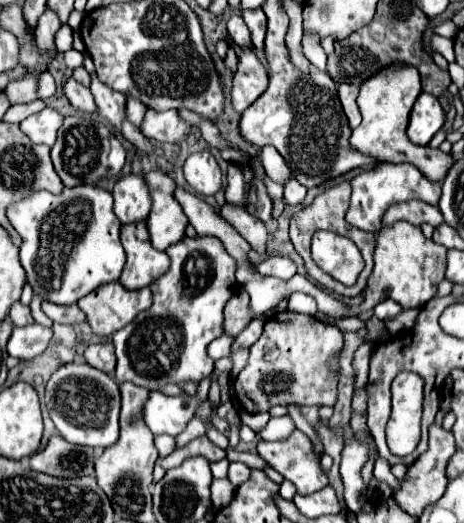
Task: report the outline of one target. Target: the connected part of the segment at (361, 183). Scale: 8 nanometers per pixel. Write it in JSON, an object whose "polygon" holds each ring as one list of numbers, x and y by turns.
{"polygon":[[382,163,370,171,362,171,352,181,352,201,346,213,346,221,364,231,378,231,382,227,380,219,386,213,386,207,392,203,402,203,410,199,420,199,430,205,438,205,440,183,428,181,414,165,410,163]]}

